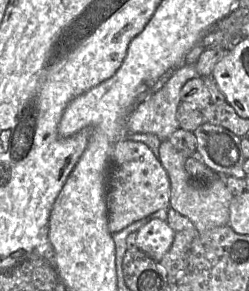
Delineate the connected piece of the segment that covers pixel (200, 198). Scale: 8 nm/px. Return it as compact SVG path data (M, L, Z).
M167 139L159 146L158 159L166 170L170 181L170 207L187 217L195 225L199 234L219 226L225 226L229 221L229 206L233 195L226 187L226 177L206 184L195 182L185 170L185 161L197 152L180 152Z

